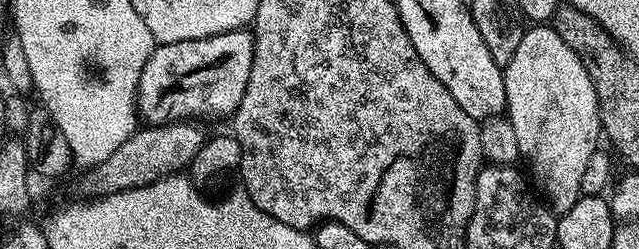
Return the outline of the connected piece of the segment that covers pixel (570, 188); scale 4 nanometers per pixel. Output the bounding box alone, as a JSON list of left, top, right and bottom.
[502,23,603,214]

